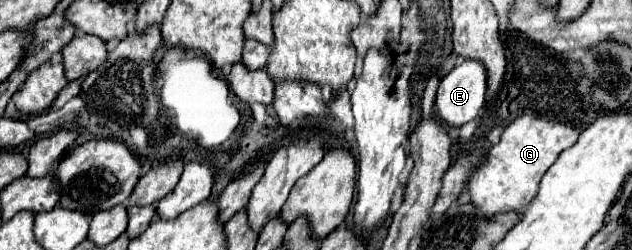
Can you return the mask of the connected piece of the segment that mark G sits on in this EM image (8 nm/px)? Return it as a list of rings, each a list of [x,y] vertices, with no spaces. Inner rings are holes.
[[[521,115],[517,117],[501,135],[501,141],[489,149],[483,163],[471,175],[467,189],[471,193],[471,203],[479,205],[485,215],[495,215],[499,211],[525,211],[535,199],[541,177],[555,163],[561,151],[575,145],[581,135],[581,127],[561,121],[549,121],[541,117]]]

